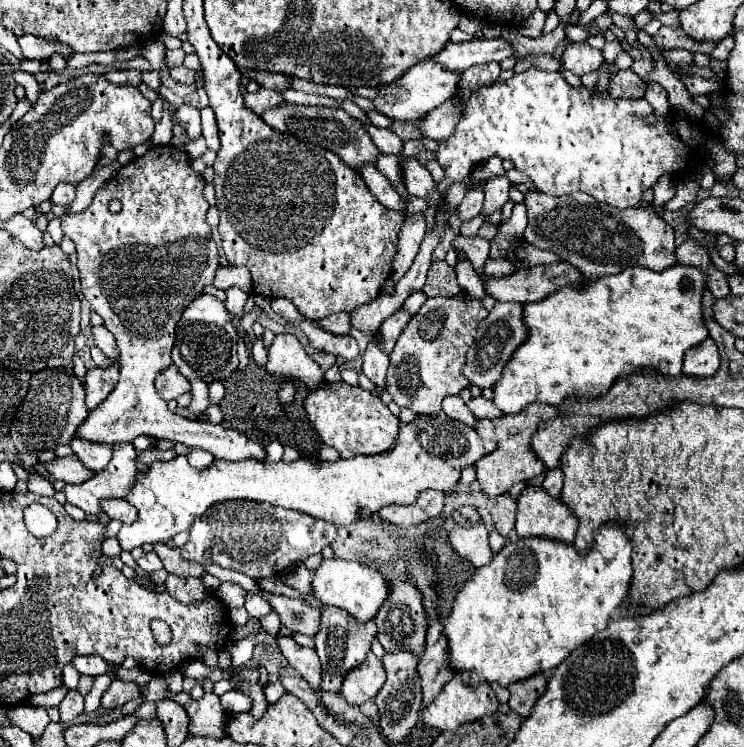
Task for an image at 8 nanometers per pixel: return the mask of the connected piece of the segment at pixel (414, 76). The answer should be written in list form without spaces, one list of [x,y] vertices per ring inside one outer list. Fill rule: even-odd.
[[[424,60],[412,66],[400,80],[380,86],[374,106],[378,112],[386,114],[392,120],[420,120],[454,94],[458,80],[460,80],[460,72],[444,70],[444,66],[432,60]]]

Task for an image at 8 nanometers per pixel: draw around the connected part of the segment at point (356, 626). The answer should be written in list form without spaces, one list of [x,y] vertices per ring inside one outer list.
[[[326,606],[322,616],[320,616],[320,630],[316,632],[316,654],[322,664],[322,682],[320,682],[320,692],[330,692],[330,694],[340,694],[340,686],[344,682],[344,676],[360,666],[370,652],[370,644],[376,638],[376,624],[374,620],[360,624],[356,622],[348,612],[336,608],[336,606]]]

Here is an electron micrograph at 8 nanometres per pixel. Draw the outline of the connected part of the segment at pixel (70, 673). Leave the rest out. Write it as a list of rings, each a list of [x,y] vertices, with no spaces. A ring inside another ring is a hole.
[[[72,664],[64,666],[64,686],[68,686],[70,690],[76,690],[78,678],[80,678],[80,672]]]

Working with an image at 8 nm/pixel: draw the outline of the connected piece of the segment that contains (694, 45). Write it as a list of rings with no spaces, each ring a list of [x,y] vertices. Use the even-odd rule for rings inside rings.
[[[662,26],[658,30],[658,34],[654,36],[654,42],[660,46],[660,48],[684,48],[688,52],[700,52],[700,54],[706,54],[710,56],[712,50],[716,48],[716,44],[712,42],[696,42],[694,38],[688,38],[688,34],[684,34],[682,28],[670,28],[670,26]]]

